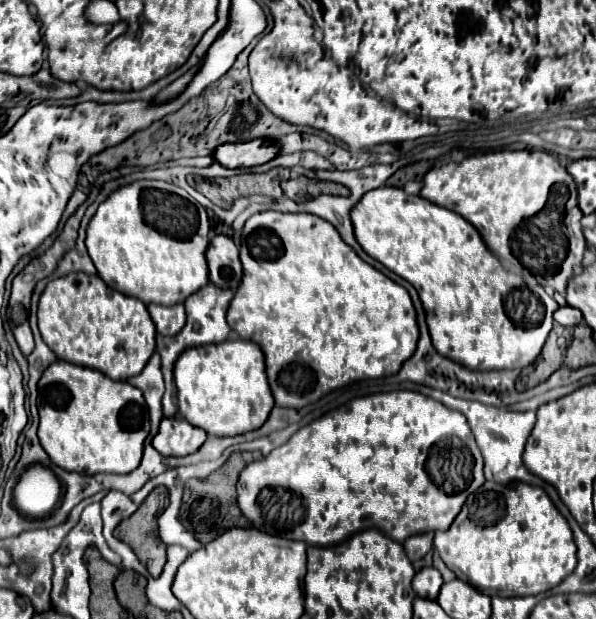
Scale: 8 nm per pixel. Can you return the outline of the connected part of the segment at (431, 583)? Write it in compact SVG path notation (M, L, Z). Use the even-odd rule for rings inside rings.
M435 567L421 569L413 579L413 589L423 599L435 599L443 585L443 577Z

